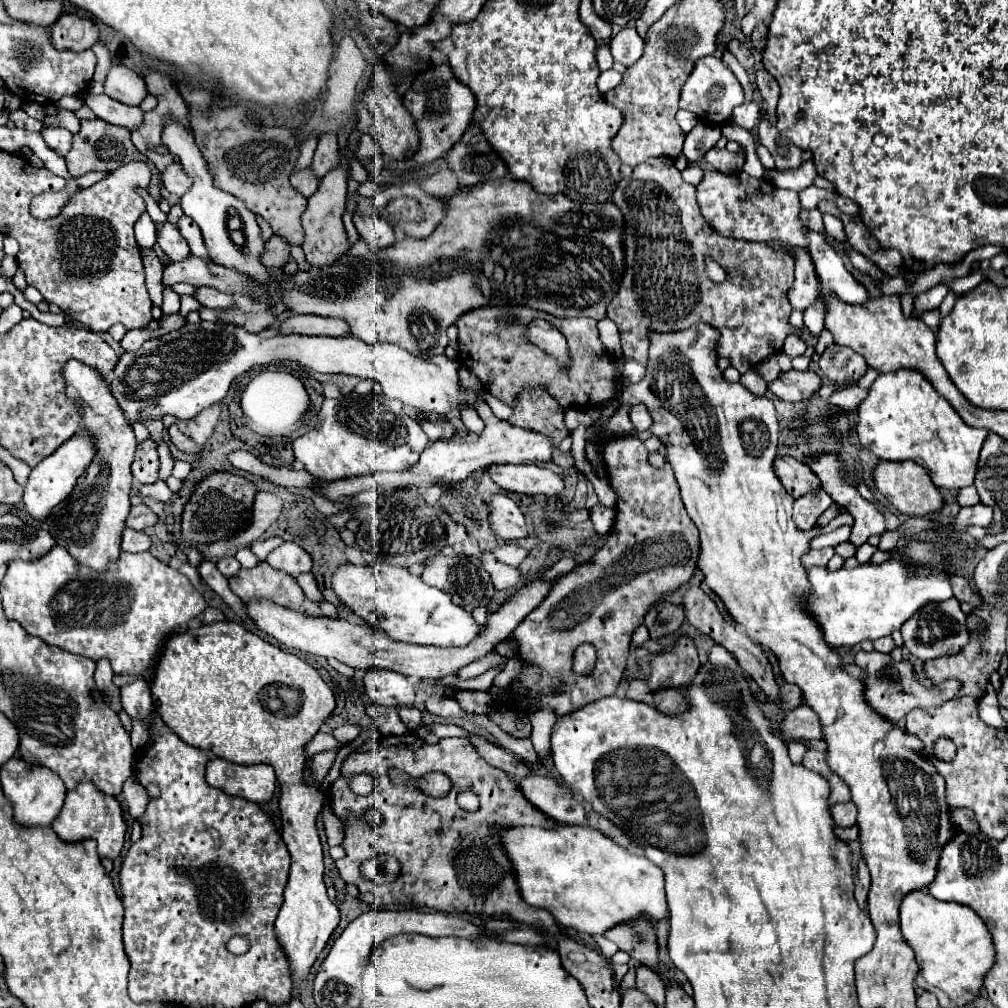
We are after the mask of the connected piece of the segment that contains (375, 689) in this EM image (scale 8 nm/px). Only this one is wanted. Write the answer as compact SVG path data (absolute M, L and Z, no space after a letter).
M372 669L364 677L368 697L380 707L406 707L414 703L414 687L404 675Z

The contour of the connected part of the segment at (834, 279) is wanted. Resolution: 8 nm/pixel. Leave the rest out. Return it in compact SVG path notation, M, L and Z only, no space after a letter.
M808 231L810 257L814 259L820 289L824 293L834 293L842 301L852 305L864 305L868 301L866 287L844 267L842 257L826 243L820 233Z

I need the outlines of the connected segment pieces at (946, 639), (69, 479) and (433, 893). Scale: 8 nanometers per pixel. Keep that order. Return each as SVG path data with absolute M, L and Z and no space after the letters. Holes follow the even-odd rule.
M956 597L944 601L944 603L928 603L928 607L922 607L900 627L904 645L910 649L912 655L916 655L922 661L938 659L940 655L956 655L960 647L964 647L970 639L968 627L966 627L966 615L960 611L960 603Z
M78 433L78 435L72 435L66 443L62 443L52 455L42 459L42 463L38 463L32 469L32 473L24 485L24 509L26 509L26 513L34 521L46 519L54 507L58 507L64 499L68 499L68 495L72 493L72 489L76 485L76 479L84 473L84 469L92 461L92 455L94 455L92 443L88 443L88 437Z
M416 733L394 735L388 739L388 743L372 751L352 753L342 763L340 773L342 775L330 787L332 813L344 823L342 847L346 855L336 861L336 869L346 883L354 883L360 889L360 901L382 905L410 901L414 907L466 915L474 915L476 909L486 915L510 917L532 927L546 921L546 911L522 903L516 879L506 879L506 869L512 869L512 861L502 851L500 831L516 825L556 829L558 823L546 817L540 809L532 807L528 799L524 799L516 779L484 763L468 739L446 737L436 745L428 745L416 737ZM390 767L408 773L412 779L418 779L430 771L444 771L452 779L452 793L444 799L430 799L422 795L418 787L396 787L386 775ZM360 771L368 771L376 781L374 791L366 797L354 795L346 781L348 775ZM462 791L472 791L480 797L478 811L466 811L458 807L456 797ZM370 807L376 807L382 813L382 825L376 827L362 819L364 811ZM372 849L394 855L402 865L398 881L382 887L382 893L376 885L372 885L372 881L366 881L360 871L362 861L372 857Z

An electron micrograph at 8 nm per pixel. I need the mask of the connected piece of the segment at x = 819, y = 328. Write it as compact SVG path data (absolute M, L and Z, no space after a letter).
M816 303L804 311L804 329L808 331L810 337L820 337L824 331L824 307L822 303Z

